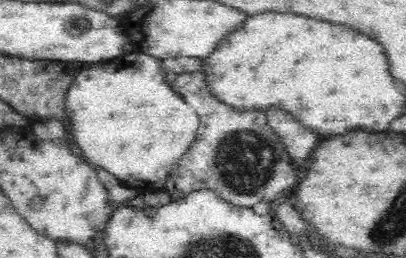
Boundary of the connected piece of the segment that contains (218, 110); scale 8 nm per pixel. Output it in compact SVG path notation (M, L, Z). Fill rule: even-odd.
M186 72L176 77L171 87L197 112L200 116L200 130L197 132L196 139L192 142L190 150L184 154L182 160L179 160L176 166L176 172L171 173L170 188L172 199L182 199L191 192L202 189L216 191L224 201L234 204L238 207L252 207L254 204L267 203L273 205L278 194L296 184L296 170L294 170L294 161L288 155L286 147L276 135L275 129L266 124L264 112L258 110L244 110L240 112L237 108L224 104L217 96L214 96L208 88L205 72Z

